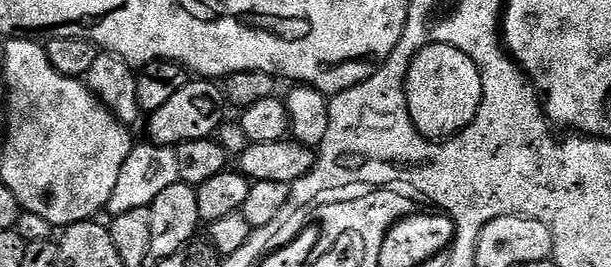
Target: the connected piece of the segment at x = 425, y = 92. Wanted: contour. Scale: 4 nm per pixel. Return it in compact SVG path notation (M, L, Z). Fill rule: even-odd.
M430 44L413 57L405 91L409 115L418 133L442 141L462 132L474 121L483 101L483 77L466 52L452 44Z

